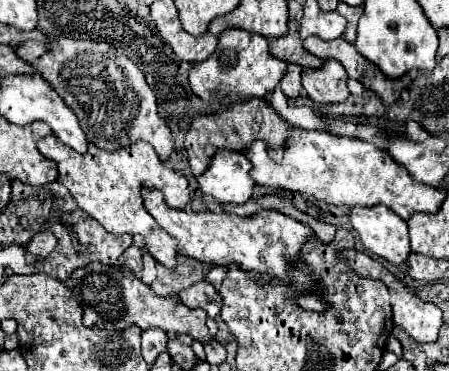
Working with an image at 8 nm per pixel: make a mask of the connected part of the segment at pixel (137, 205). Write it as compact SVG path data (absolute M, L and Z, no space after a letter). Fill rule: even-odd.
M47 136L37 146L45 158L51 158L57 164L59 182L71 192L81 210L85 210L111 234L141 234L147 252L159 264L163 264L169 270L177 266L177 240L173 240L165 230L161 230L153 216L149 216L149 212L143 206L141 190L151 188L163 192L165 202L169 202L169 206L177 210L185 210L189 206L191 190L187 178L181 172L167 168L149 144L139 142L135 144L135 148L121 148L115 152L105 152L95 144L89 144L89 152L79 154L73 148L61 144L57 136Z

